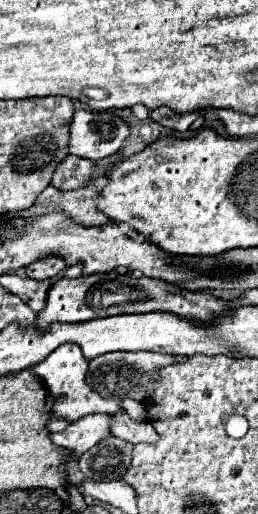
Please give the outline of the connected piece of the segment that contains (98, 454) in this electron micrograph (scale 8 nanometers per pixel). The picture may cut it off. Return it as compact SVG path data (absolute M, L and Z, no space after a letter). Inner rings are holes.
M109 435L79 457L79 469L95 481L119 481L129 467L131 451L131 443Z

